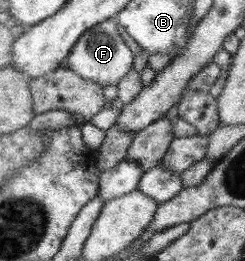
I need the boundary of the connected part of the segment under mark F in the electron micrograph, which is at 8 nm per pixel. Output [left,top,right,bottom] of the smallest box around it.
[67,19,134,87]

